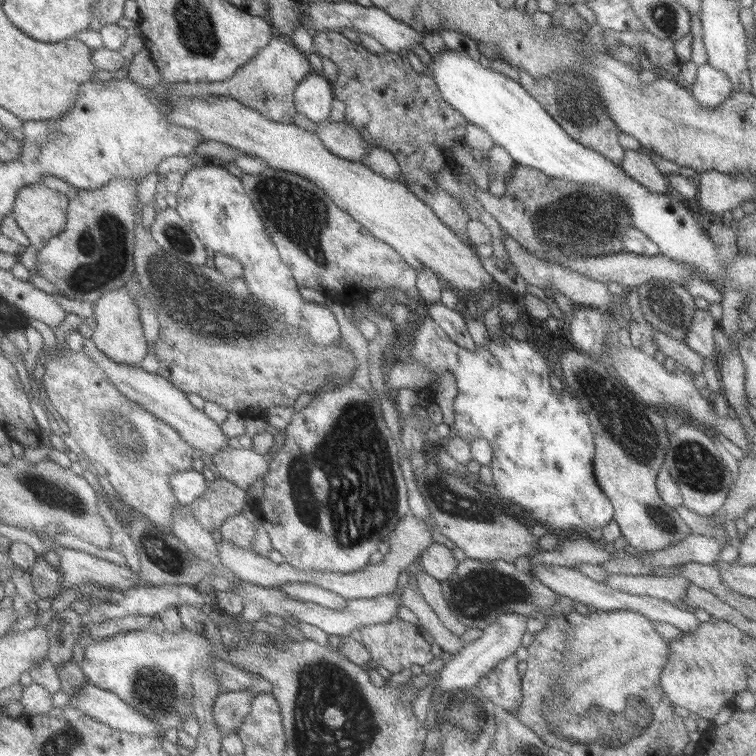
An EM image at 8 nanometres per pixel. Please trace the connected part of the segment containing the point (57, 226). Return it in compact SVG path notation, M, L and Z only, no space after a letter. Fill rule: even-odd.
M33 184L24 187L18 192L15 200L14 211L11 214L23 233L31 240L31 246L37 250L42 248L55 236L62 234L68 224L68 214L72 195L65 195L51 190L43 184Z

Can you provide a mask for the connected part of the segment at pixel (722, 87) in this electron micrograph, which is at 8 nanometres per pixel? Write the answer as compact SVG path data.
M705 63L696 68L693 86L688 88L688 92L702 108L713 108L733 90L725 74Z

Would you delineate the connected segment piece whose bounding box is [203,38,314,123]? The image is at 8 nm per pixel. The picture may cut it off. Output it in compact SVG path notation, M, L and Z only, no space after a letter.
M273 38L269 45L258 52L257 57L242 66L231 78L217 84L205 84L203 90L238 100L275 122L291 123L298 113L294 103L295 90L310 76L313 67L312 58L301 52L290 39Z

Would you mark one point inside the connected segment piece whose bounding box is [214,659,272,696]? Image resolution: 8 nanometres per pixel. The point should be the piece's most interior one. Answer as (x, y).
(232, 678)

